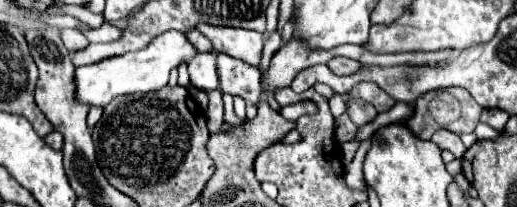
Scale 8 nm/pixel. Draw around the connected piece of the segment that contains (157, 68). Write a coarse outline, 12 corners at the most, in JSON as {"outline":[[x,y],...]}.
{"outline":[[182,32],[142,52],[76,68],[76,100],[106,108],[116,96],[152,92],[190,62]]}

